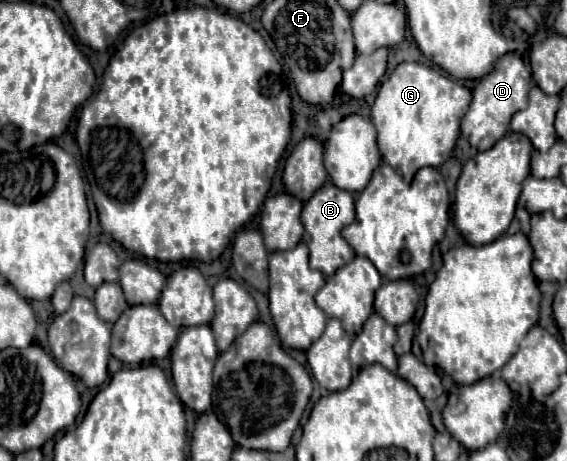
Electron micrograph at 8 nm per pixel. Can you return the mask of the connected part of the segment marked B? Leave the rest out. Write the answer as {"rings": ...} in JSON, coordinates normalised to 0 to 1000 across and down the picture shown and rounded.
{"rings":[[[573,395],[534,447],[531,482],[538,495],[538,529],[545,534],[545,573],[549,581],[570,590],[573,599],[587,599],[594,581],[605,573],[616,573],[626,560],[626,547],[601,512],[601,499],[626,477],[626,447],[623,447],[623,421],[601,408],[591,408],[591,399]]]}

